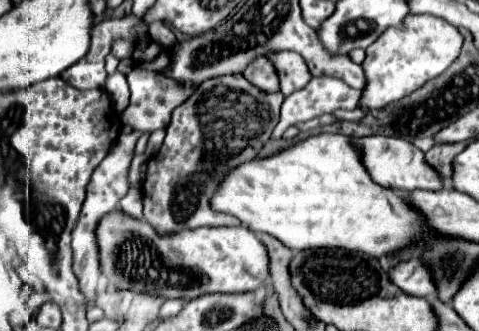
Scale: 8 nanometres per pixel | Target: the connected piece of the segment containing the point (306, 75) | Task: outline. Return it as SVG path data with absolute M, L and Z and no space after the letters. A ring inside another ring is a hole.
M280 51L276 53L276 57L270 57L270 61L276 65L280 73L280 89L284 95L302 89L312 79L306 61L298 53Z

